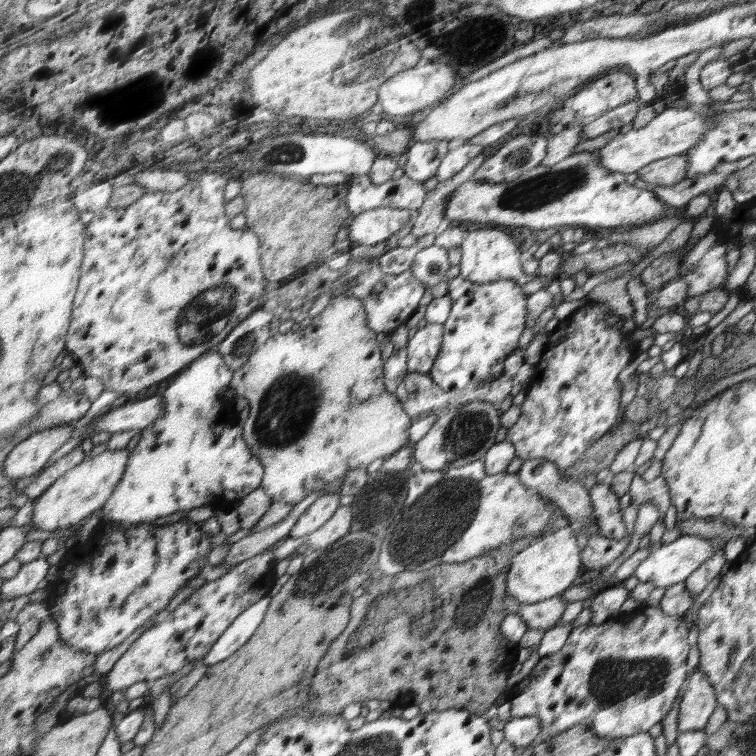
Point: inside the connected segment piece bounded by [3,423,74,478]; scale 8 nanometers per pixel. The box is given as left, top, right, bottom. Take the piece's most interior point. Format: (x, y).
(31, 456)

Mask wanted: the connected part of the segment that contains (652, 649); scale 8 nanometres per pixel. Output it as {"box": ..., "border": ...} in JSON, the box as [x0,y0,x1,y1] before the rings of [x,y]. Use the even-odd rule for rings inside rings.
{"box":[508,607,689,742],"border":[[[647,607],[642,614],[628,614],[620,615],[613,618],[609,618],[602,624],[594,624],[590,626],[590,623],[578,628],[573,628],[569,633],[569,636],[561,651],[555,654],[546,656],[540,659],[538,664],[534,666],[534,669],[520,684],[520,688],[512,692],[508,698],[512,705],[511,716],[516,718],[522,718],[527,716],[537,716],[540,721],[540,732],[537,734],[538,738],[535,738],[536,742],[548,741],[552,737],[558,736],[564,730],[568,730],[576,724],[585,723],[585,725],[592,730],[592,732],[599,737],[606,737],[607,739],[620,738],[620,737],[632,737],[634,734],[646,733],[654,724],[658,724],[672,709],[672,704],[676,702],[678,698],[678,692],[684,684],[684,680],[688,678],[688,668],[686,668],[686,658],[688,658],[688,646],[689,642],[686,642],[688,638],[688,624],[684,620],[680,620],[678,615],[667,615],[660,607]]]}

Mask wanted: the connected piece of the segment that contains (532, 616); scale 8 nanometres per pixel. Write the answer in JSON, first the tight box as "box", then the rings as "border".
{"box":[505,595,569,631],"border":[[[515,595],[505,597],[507,614],[520,615],[527,629],[548,631],[559,626],[569,602],[564,597],[552,597],[532,604],[519,602]]]}

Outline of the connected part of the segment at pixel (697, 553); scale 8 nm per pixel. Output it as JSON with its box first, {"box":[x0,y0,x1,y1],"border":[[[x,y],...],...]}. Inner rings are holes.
{"box":[633,535,724,588],"border":[[[682,535],[670,543],[661,543],[660,548],[653,550],[634,570],[633,576],[638,578],[639,582],[653,582],[660,587],[668,588],[676,583],[682,583],[700,568],[708,558],[719,552],[724,545],[714,545],[712,547],[711,539],[699,536]]]}

